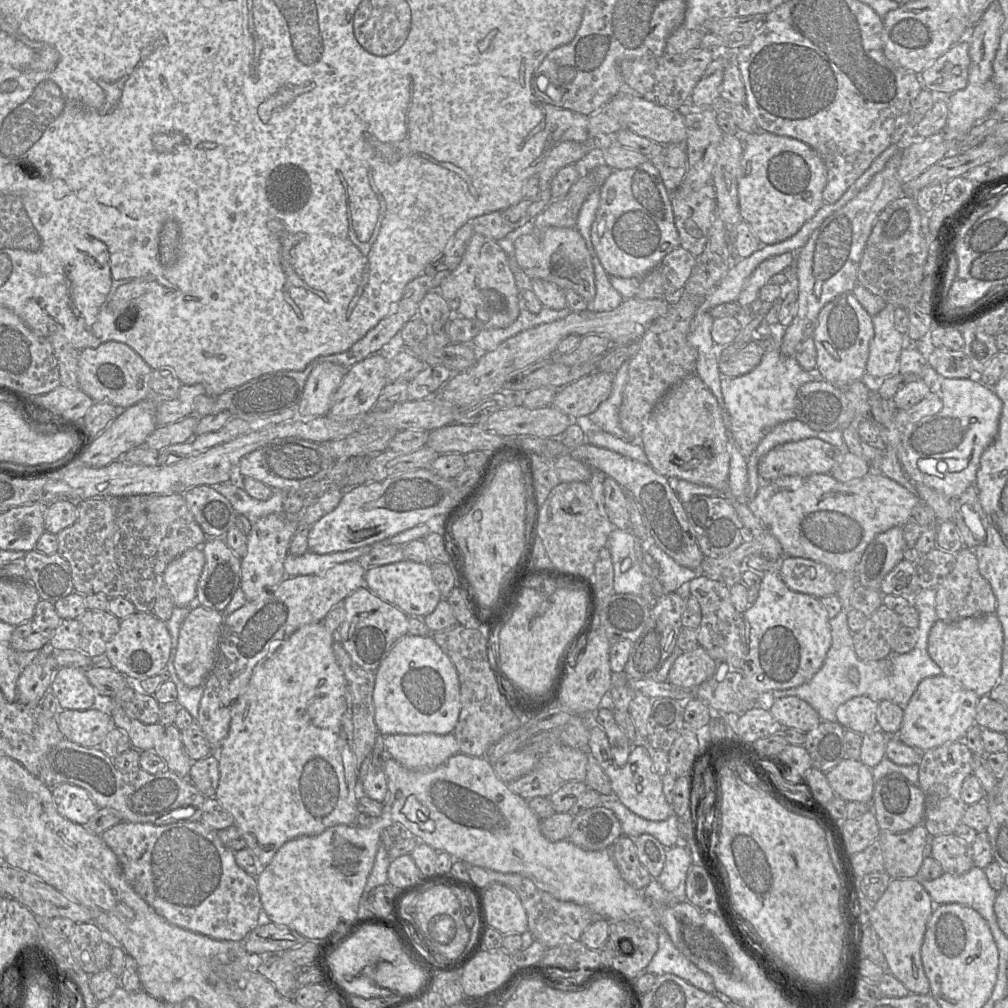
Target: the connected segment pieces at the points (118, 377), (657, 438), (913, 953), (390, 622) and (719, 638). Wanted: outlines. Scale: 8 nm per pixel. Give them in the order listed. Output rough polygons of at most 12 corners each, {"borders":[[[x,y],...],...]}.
{"borders":[[[128,345],[80,351],[79,389],[128,408],[150,395],[152,369]],[[698,375],[667,390],[638,442],[668,479],[726,489],[726,428]],[[892,878],[869,923],[888,971],[929,994],[921,959],[935,909],[918,879]],[[365,587],[342,603],[335,638],[375,672],[409,616]],[[700,573],[685,592],[701,608],[699,646],[741,670],[743,620],[729,585]]]}

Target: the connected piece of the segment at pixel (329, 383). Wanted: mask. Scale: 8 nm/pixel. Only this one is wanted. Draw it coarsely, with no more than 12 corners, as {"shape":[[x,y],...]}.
{"shape":[[331,362],[309,374],[297,418],[326,415],[347,369]]}

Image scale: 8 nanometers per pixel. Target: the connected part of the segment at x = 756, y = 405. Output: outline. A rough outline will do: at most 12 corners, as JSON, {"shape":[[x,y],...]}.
{"shape":[[768,350],[752,371],[721,378],[746,459],[796,418],[812,381],[795,356]]}

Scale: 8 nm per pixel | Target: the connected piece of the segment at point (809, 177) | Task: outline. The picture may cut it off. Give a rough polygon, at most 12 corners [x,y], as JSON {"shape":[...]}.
{"shape":[[741,134],[740,215],[762,245],[824,204],[804,142]]}

